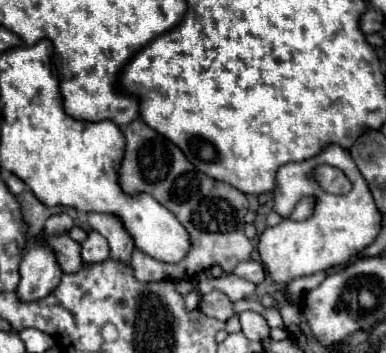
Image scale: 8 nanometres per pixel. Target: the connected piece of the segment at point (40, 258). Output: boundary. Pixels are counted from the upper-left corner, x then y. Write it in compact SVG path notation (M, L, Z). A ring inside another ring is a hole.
M34 245L20 261L20 283L16 297L24 303L44 299L60 283L60 277L62 269L54 259L52 249Z

